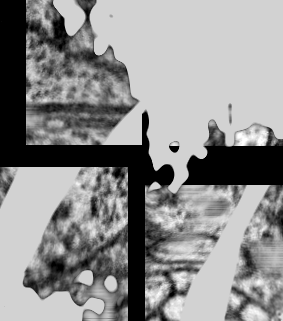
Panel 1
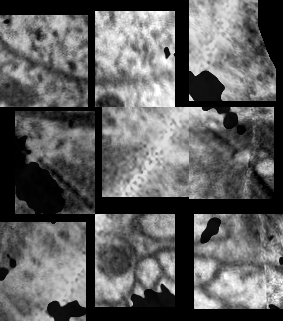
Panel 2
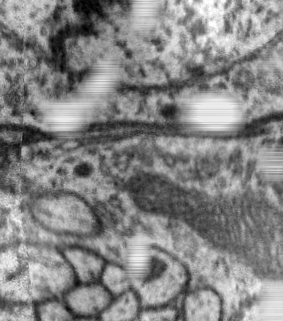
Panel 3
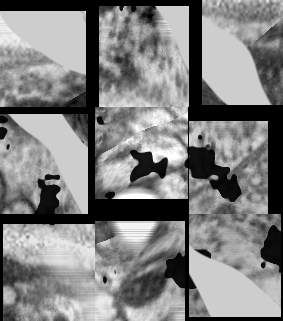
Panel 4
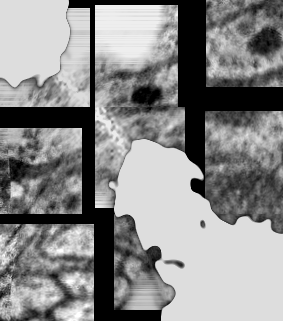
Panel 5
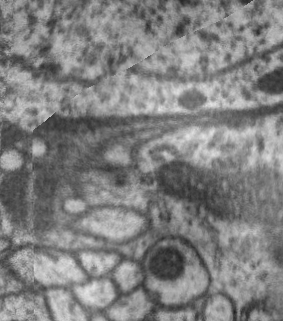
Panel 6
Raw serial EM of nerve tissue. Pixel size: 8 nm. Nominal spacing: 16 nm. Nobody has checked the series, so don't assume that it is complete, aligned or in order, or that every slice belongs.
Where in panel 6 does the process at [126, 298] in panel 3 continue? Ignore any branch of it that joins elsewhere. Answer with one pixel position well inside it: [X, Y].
[137, 307]

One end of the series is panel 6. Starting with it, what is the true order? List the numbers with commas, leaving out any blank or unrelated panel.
6, 2, 5, 4, 1, 3

